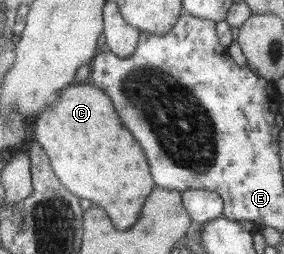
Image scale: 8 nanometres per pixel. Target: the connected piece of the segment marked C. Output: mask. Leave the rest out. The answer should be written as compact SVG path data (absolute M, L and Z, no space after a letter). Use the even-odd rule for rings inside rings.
M73 83L61 91L60 99L53 104L53 108L37 116L35 141L43 146L57 179L67 191L77 193L81 199L91 199L93 205L102 207L119 231L130 229L137 223L145 200L156 185L139 143L121 125L117 113L113 111L111 99L101 88Z

